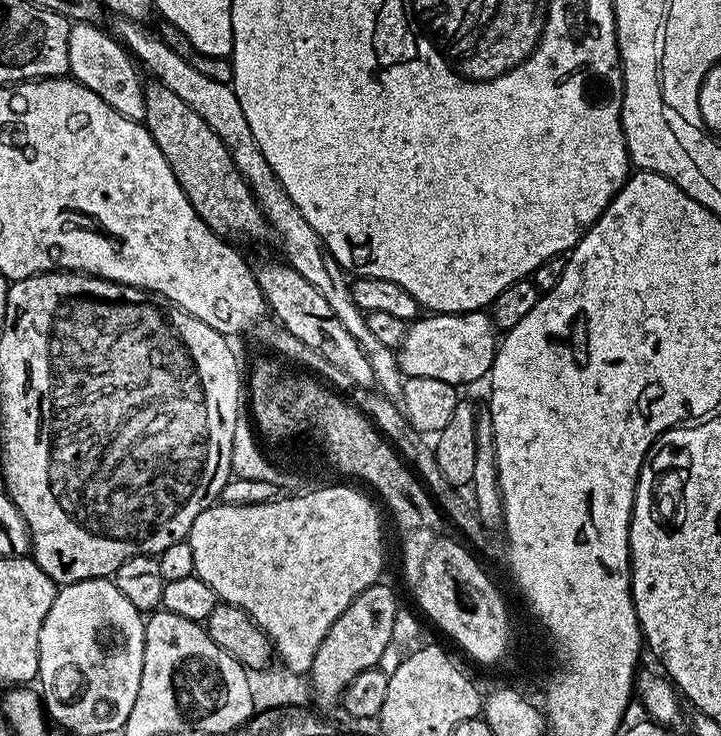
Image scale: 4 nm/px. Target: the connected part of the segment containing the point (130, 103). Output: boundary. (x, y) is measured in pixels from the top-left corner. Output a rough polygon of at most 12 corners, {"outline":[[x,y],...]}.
{"outline":[[96,24],[68,30],[71,79],[143,121],[138,64]]}

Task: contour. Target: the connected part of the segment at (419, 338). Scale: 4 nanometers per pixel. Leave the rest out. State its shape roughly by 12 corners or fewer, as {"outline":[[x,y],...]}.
{"outline":[[487,311],[424,314],[398,349],[405,377],[457,386],[491,373]]}

